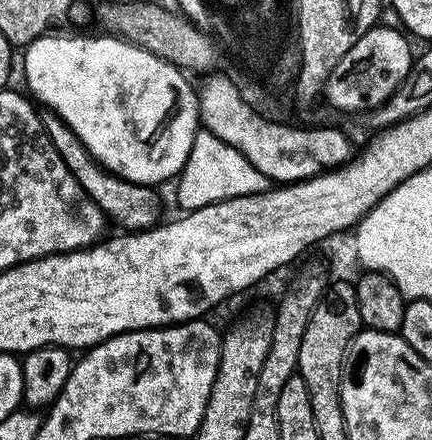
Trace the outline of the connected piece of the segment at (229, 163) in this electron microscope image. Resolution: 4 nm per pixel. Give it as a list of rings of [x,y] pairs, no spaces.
[[[207,132],[197,133],[184,166],[175,179],[176,202],[181,211],[197,210],[215,202],[225,202],[231,198],[241,198],[247,194],[261,194],[269,189],[270,183],[262,172],[255,170],[233,146],[227,146],[218,136]]]

